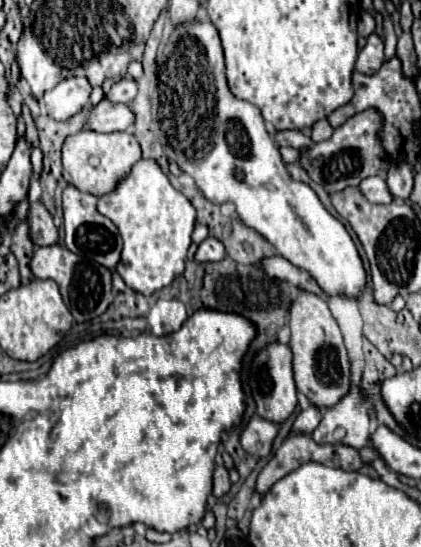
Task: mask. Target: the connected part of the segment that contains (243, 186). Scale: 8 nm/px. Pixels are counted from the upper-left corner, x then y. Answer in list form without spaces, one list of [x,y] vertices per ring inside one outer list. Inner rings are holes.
[[[190,22],[174,28],[162,48],[162,62],[158,68],[158,92],[160,92],[160,120],[162,130],[174,150],[174,160],[180,170],[188,172],[204,198],[214,204],[232,202],[242,222],[260,232],[280,256],[290,260],[294,266],[306,270],[328,296],[358,298],[366,288],[366,270],[360,260],[358,248],[344,228],[318,200],[316,192],[304,182],[294,182],[286,172],[278,146],[264,128],[260,110],[236,98],[226,84],[224,54],[220,46],[218,30],[212,22]],[[266,186],[282,186],[282,198],[262,198]]]

